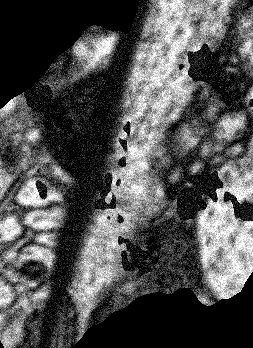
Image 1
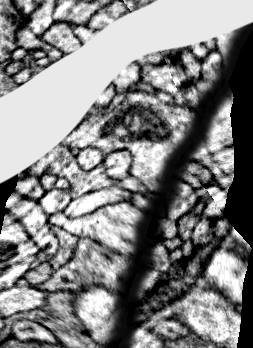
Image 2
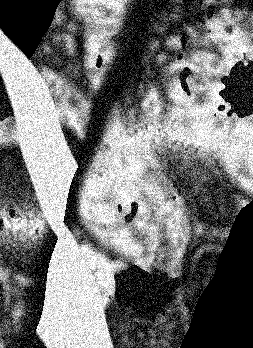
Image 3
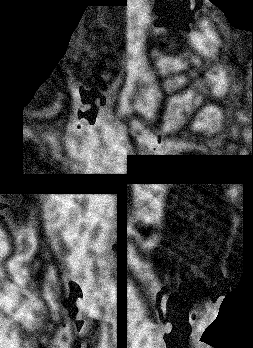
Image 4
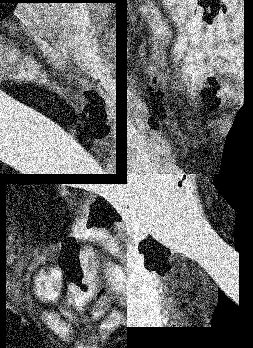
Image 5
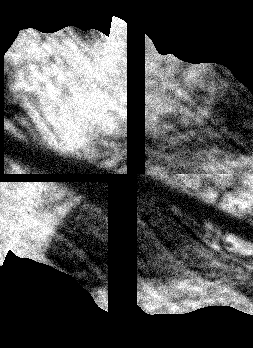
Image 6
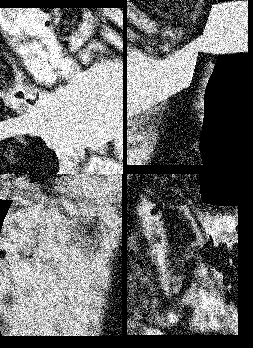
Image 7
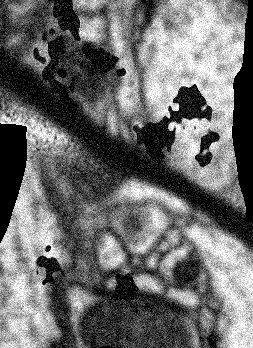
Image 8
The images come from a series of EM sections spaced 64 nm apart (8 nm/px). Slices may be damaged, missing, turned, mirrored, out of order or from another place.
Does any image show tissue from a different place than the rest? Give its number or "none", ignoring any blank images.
2

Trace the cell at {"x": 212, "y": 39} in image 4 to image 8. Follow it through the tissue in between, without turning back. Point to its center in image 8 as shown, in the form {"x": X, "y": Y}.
{"x": 142, "y": 281}

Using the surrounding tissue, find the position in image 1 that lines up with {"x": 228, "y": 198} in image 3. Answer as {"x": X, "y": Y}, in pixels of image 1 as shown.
{"x": 188, "y": 282}

